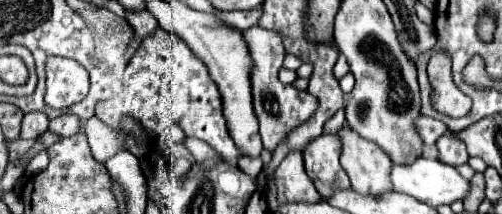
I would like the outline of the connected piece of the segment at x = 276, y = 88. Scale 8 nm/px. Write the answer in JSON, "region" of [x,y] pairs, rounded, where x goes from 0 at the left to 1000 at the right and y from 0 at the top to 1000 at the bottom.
{"region":[[[500,126],[500,136],[484,145],[484,182],[488,182],[488,201],[496,220],[496,257],[504,276],[500,407],[504,407],[504,500],[508,500],[508,537],[516,556],[516,631],[524,650],[524,687],[544,706],[552,687],[552,668],[580,603],[588,603],[588,584],[600,584],[604,565],[612,565],[612,547],[620,547],[620,528],[627,528],[631,472],[612,425],[592,425],[584,397],[556,388],[552,341],[572,257],[560,154],[520,136],[520,126]]]}

